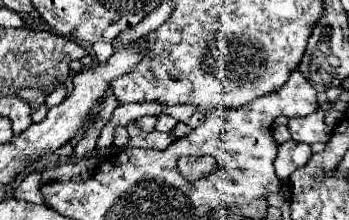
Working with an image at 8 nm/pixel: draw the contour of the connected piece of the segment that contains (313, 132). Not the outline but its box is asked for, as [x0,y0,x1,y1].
[287,107,331,145]

